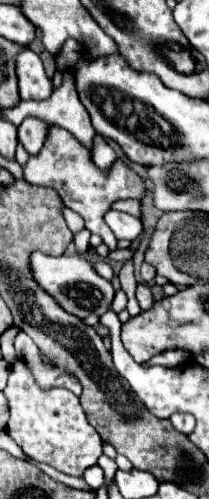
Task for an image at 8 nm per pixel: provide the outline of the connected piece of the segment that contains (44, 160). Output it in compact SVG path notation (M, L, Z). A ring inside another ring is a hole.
M50 127L48 137L44 141L44 147L40 149L38 155L30 155L26 165L22 167L24 179L32 185L42 185L42 187L52 187L62 203L76 211L84 223L86 229L100 235L102 241L108 245L110 251L116 249L116 237L110 231L110 227L104 223L104 215L110 209L110 205L118 199L128 199L128 197L142 197L144 193L144 183L142 179L126 167L122 161L116 161L114 167L110 169L108 175L104 175L90 159L90 153L86 147L78 145L78 141L62 127Z

